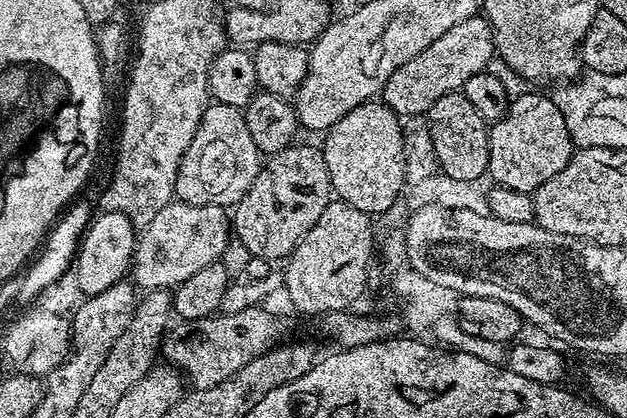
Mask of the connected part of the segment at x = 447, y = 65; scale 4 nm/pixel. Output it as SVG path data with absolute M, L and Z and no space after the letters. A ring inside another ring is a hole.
M483 16L463 20L463 24L455 24L448 32L443 32L439 40L427 44L419 56L411 56L407 64L403 64L391 74L391 80L382 88L380 101L390 106L398 116L410 118L416 114L428 115L431 104L439 100L439 96L447 96L464 91L467 80L471 76L486 73L488 64L495 56L493 30Z

